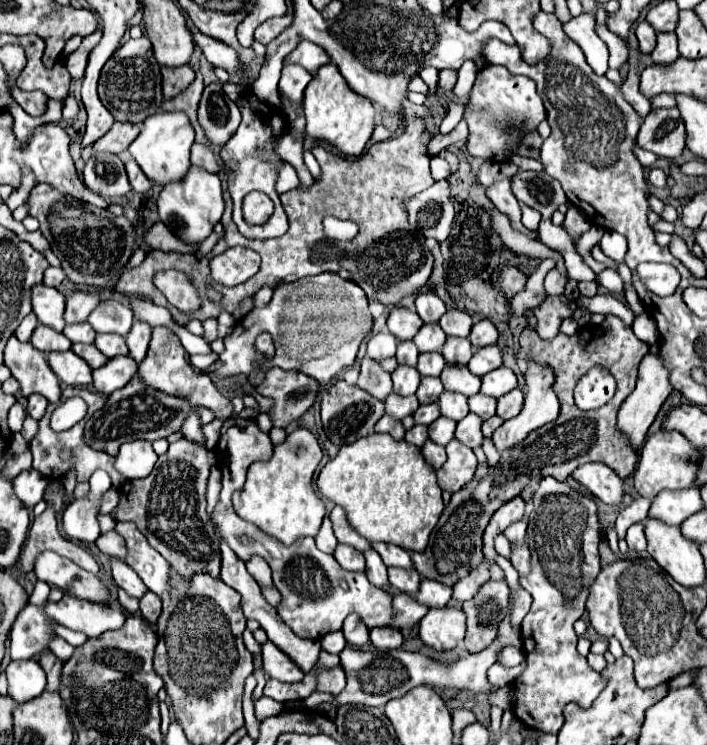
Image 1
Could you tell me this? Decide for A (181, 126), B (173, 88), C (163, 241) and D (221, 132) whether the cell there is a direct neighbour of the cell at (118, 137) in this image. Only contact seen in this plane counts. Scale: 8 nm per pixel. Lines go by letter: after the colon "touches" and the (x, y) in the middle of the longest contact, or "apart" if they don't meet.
A: touches (136, 137)
B: apart
C: apart
D: apart

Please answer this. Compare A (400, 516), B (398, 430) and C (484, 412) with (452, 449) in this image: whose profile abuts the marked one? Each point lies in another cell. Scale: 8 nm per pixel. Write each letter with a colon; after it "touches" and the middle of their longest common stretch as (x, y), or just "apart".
A: touches (437, 481)
B: apart
C: apart

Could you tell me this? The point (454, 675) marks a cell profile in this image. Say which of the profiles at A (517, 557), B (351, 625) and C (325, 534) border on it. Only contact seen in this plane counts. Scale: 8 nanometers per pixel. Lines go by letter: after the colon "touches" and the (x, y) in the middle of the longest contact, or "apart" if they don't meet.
A: touches (514, 567)
B: touches (358, 647)
C: apart

